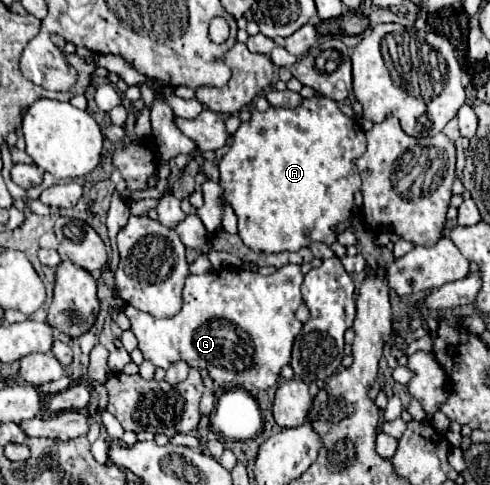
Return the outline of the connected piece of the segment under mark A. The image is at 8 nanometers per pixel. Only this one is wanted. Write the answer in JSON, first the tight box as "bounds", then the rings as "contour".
{"bounds":[220,95,366,253],"contour":[[[316,95],[316,97],[310,97],[310,99],[302,99],[302,103],[296,107],[296,109],[284,109],[284,107],[270,107],[268,111],[260,113],[260,111],[252,111],[250,115],[250,121],[244,121],[238,131],[232,135],[234,137],[234,143],[232,147],[228,149],[228,153],[222,157],[220,161],[220,185],[222,185],[222,191],[224,191],[224,197],[226,201],[232,205],[236,217],[238,217],[238,235],[240,239],[252,249],[252,251],[258,251],[258,253],[282,253],[282,251],[298,251],[302,247],[308,247],[312,241],[322,241],[322,243],[332,243],[336,239],[332,227],[336,227],[336,223],[344,221],[350,211],[352,211],[352,205],[354,205],[354,193],[360,189],[360,175],[358,175],[358,169],[354,165],[354,159],[360,157],[364,153],[364,147],[366,147],[366,135],[364,131],[360,129],[360,125],[346,117],[338,103],[336,101],[330,101],[322,95]]]}

